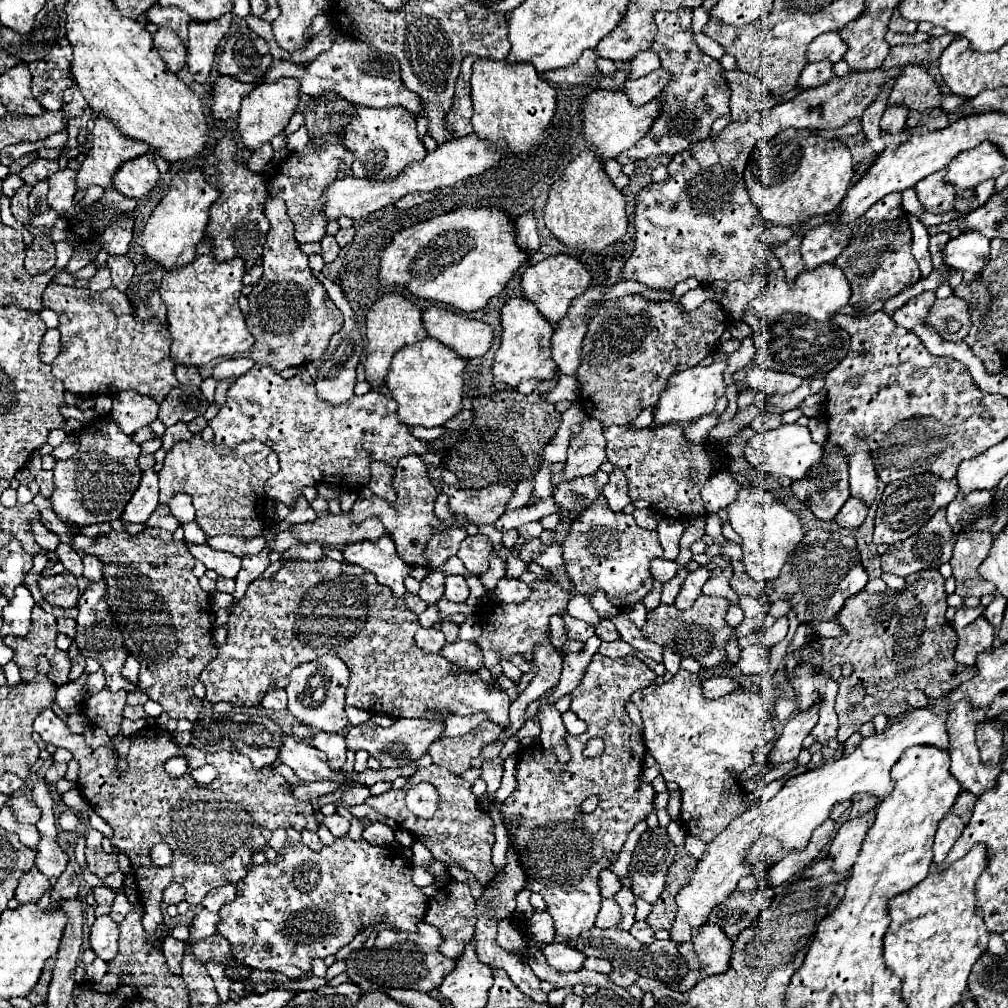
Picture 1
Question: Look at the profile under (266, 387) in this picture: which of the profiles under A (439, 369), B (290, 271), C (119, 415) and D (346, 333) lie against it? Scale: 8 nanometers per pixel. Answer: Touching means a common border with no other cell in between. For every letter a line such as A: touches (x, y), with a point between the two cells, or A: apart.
A: touches (396, 411)
B: touches (268, 365)
C: apart
D: touches (316, 391)

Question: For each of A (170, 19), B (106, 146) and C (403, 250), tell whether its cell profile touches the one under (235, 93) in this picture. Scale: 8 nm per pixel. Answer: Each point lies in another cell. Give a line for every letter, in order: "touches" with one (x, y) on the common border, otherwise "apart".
A: apart
B: apart
C: apart

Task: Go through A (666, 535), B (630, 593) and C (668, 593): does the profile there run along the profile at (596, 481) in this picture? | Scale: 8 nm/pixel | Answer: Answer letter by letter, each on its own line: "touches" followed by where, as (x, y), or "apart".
A: apart
B: touches (590, 503)
C: apart

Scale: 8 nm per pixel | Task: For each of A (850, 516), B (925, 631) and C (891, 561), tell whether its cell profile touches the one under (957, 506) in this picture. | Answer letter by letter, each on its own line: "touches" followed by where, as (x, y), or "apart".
A: apart
B: apart
C: touches (948, 522)

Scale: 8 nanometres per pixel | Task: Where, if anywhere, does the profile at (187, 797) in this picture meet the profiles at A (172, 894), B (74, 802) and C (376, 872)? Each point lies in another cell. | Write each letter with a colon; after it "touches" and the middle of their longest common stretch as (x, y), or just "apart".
A: touches (177, 882)
B: touches (84, 797)
C: touches (245, 873)

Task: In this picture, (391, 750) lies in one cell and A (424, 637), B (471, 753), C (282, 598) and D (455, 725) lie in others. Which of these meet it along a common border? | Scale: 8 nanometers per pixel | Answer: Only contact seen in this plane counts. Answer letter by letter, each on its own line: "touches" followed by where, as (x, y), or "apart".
A: apart
B: touches (433, 742)
C: touches (415, 717)
D: touches (443, 729)

